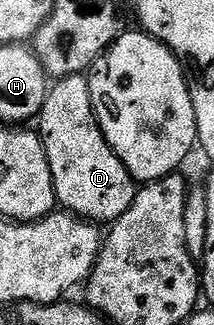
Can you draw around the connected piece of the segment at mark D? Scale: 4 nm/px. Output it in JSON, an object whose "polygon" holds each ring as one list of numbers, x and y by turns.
{"polygon":[[86,76,64,77,50,86,45,107,37,118,37,132,53,171,56,202,66,212,92,223,114,223,129,211,137,182,129,175,125,163,117,159,97,123]]}

